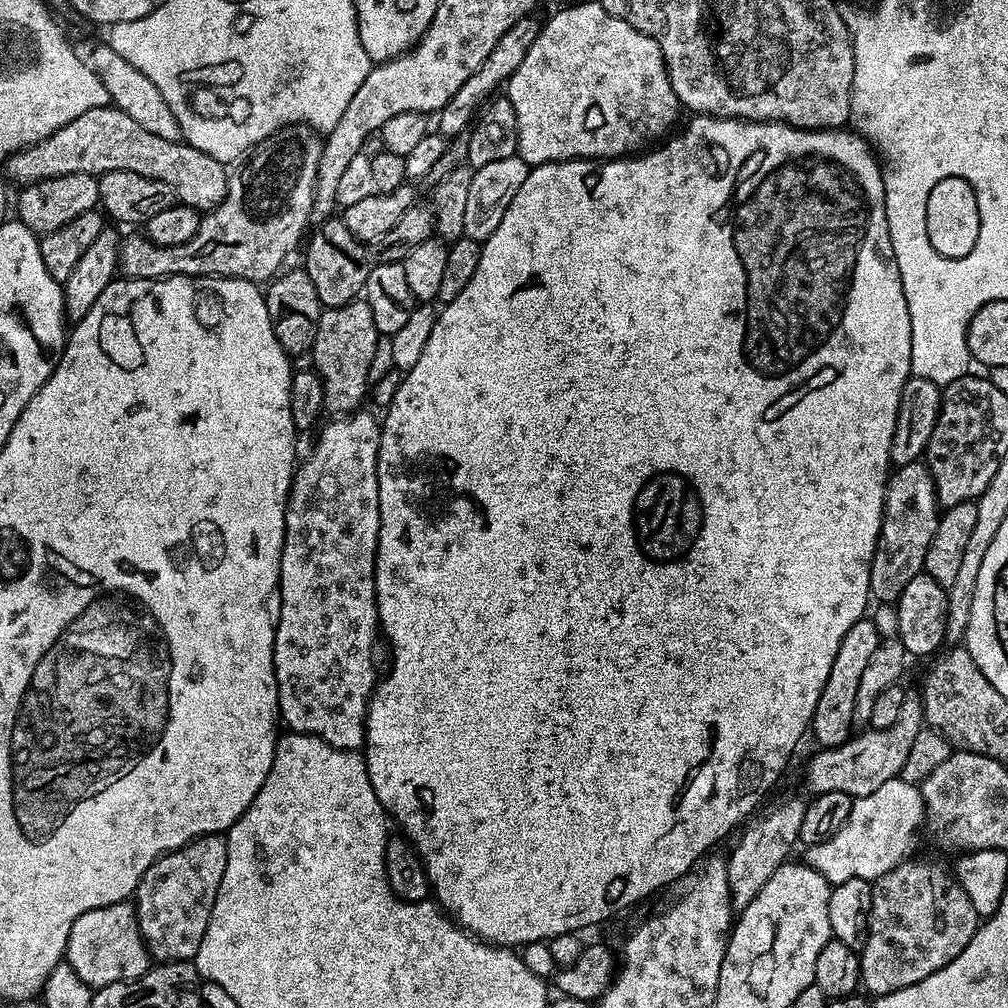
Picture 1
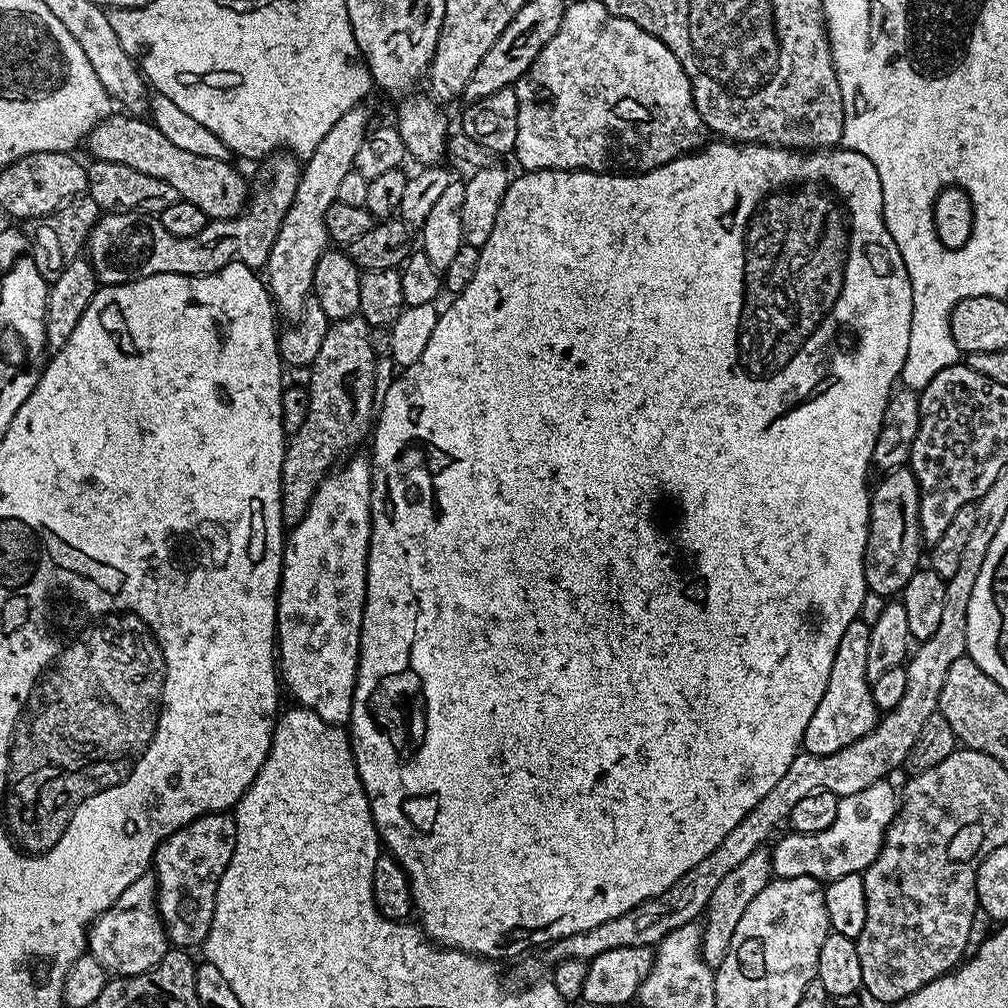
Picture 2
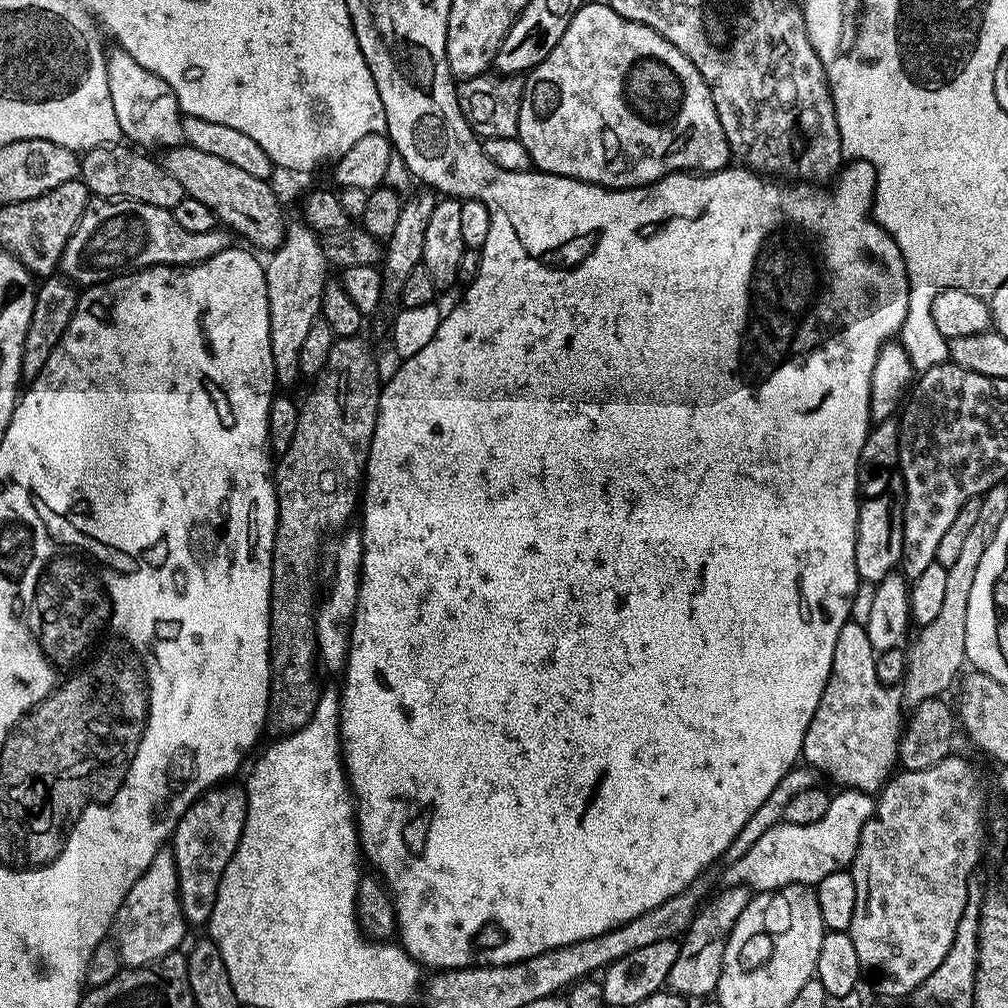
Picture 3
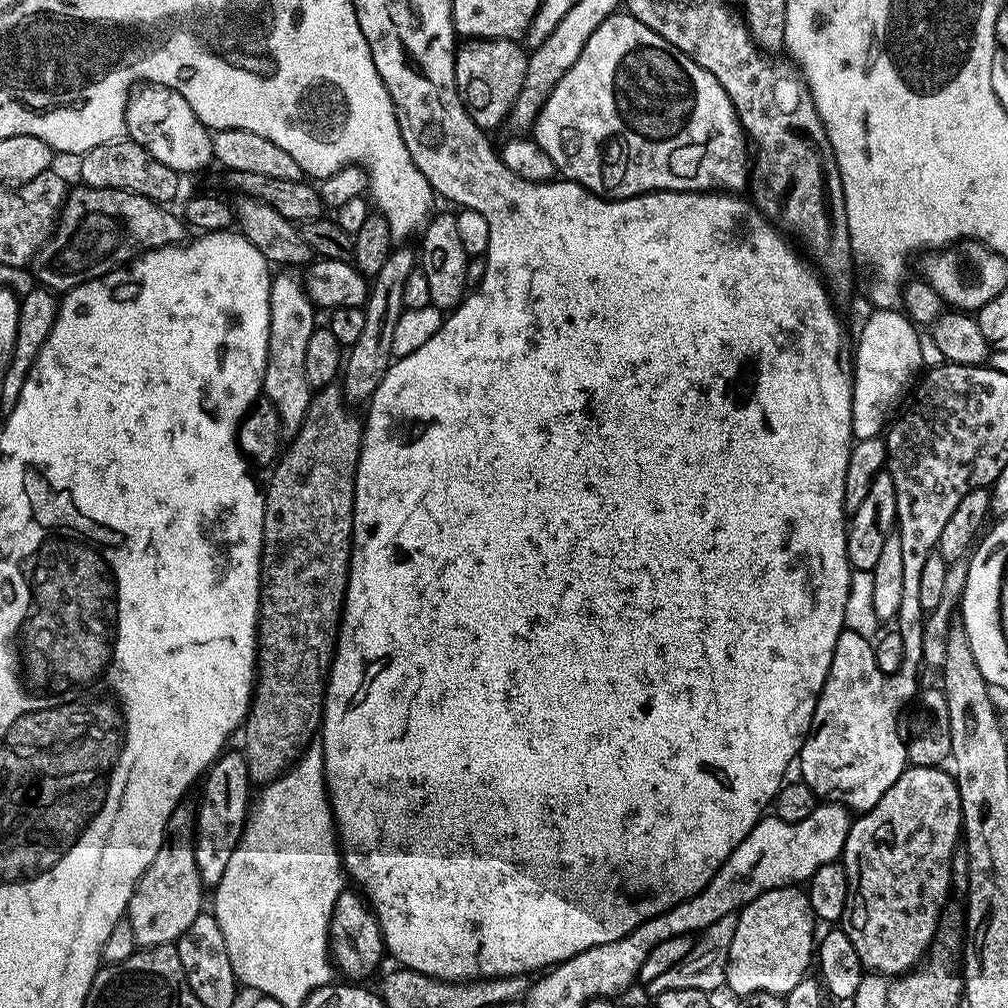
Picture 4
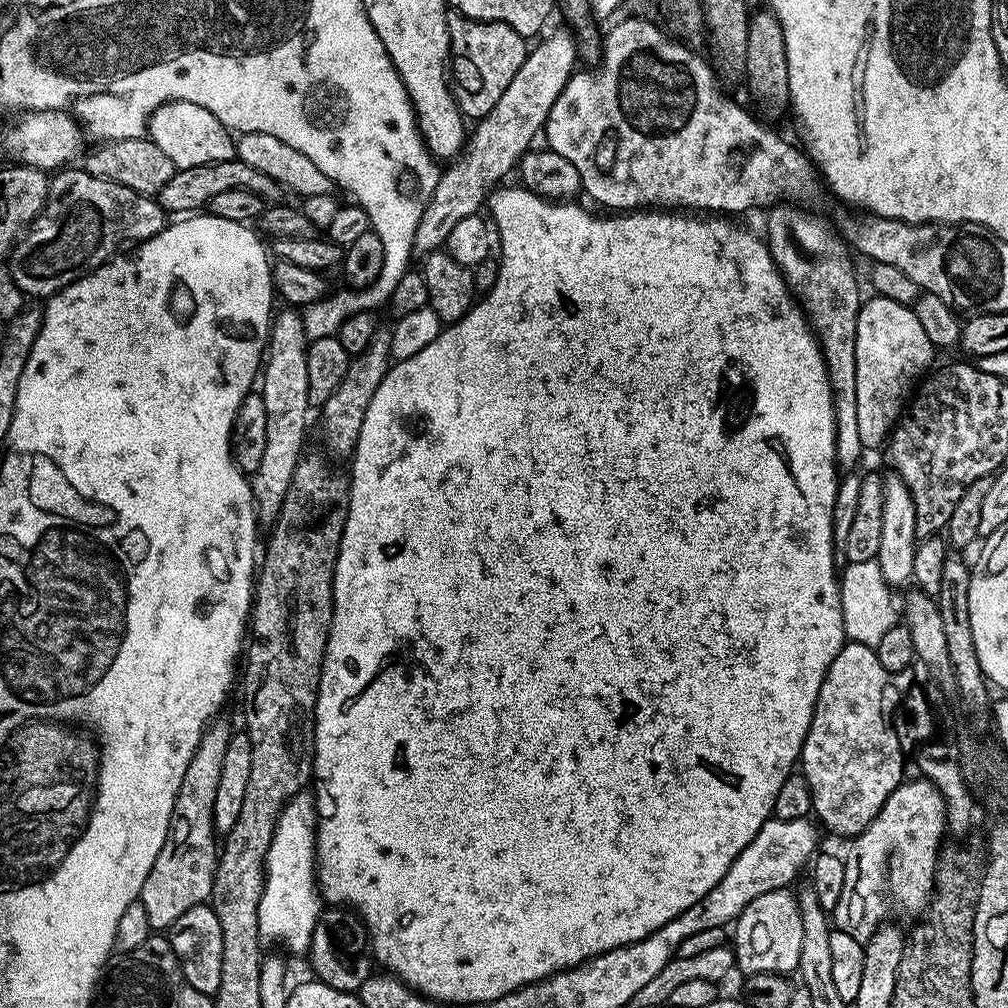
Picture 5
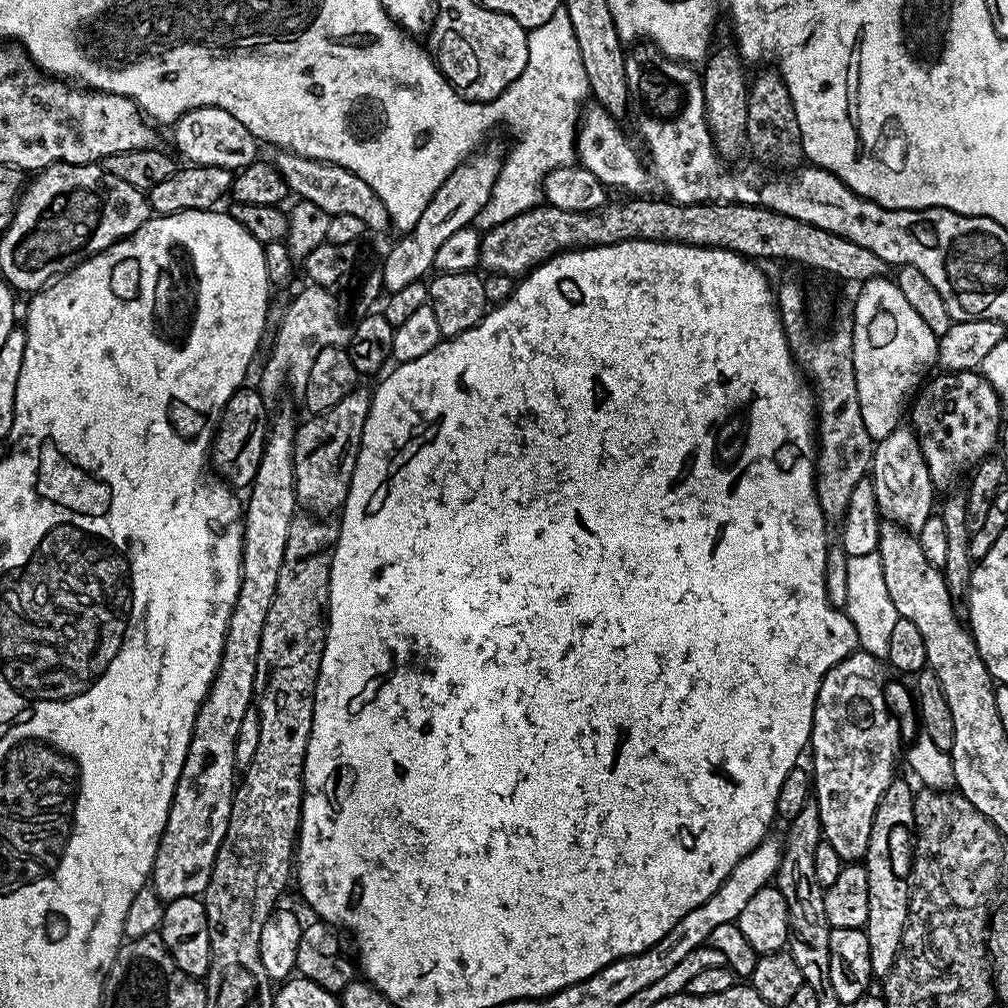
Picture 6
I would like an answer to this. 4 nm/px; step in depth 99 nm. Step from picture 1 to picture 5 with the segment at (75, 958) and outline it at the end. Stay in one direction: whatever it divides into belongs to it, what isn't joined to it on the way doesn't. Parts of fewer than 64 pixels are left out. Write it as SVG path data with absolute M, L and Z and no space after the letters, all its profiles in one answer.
M224 718L209 724L198 742L198 750L194 750L194 758L190 758L190 766L186 766L182 786L178 786L166 842L162 850L158 850L158 858L154 858L150 874L146 874L146 882L142 882L138 901L142 906L146 906L146 914L150 917L150 926L154 930L171 928L174 922L178 922L178 918L182 918L182 914L186 914L186 910L190 910L190 906L203 904L212 895L218 859L214 798L218 795L222 762L233 731L233 725L228 725Z

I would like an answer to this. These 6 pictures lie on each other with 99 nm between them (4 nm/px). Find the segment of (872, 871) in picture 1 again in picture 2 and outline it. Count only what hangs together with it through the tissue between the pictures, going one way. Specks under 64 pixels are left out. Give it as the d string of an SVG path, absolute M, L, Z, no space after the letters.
M879 780L874 786L866 786L866 790L858 790L858 794L841 796L834 822L818 834L789 831L788 836L777 839L770 848L773 873L779 878L809 876L821 882L837 880L842 874L864 873L878 858L886 830L896 816L898 792L890 785L888 780Z

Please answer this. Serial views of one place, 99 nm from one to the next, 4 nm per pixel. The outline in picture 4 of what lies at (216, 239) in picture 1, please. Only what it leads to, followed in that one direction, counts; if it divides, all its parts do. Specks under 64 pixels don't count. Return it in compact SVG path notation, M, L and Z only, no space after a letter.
M76 186L68 193L68 201L64 204L64 209L60 211L57 219L55 229L52 237L44 244L36 254L35 260L32 261L30 268L31 271L36 271L36 276L41 285L45 288L51 288L57 293L63 294L70 288L77 288L79 284L85 284L88 280L93 280L99 276L104 276L108 272L113 272L115 268L122 268L131 260L135 260L137 256L143 256L146 252L153 252L156 248L164 248L167 244L179 244L185 239L184 232L186 233L186 225L179 215L176 216L165 205L156 204L150 198L142 198L133 192L123 192L122 190L110 190L109 188L85 188L83 186Z

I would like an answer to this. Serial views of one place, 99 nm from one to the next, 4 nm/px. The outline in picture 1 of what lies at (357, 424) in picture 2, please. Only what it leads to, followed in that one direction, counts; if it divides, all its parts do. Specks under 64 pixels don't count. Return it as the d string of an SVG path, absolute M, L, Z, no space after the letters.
M362 298L351 300L346 306L321 311L310 364L322 378L324 406L329 413L352 412L363 402L368 392L368 375L376 360L376 343L381 340L380 331L374 326L374 314L370 314L370 306Z

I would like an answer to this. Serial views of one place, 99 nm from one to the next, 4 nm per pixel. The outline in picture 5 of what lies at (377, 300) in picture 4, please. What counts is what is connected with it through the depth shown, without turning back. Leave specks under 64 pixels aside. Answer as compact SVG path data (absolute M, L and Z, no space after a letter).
M377 327L376 333L372 335L370 342L365 346L364 353L349 359L348 369L342 377L338 390L334 390L334 394L330 394L330 398L322 406L324 421L320 424L320 432L324 435L325 446L323 445L323 447L329 457L344 456L344 458L348 458L356 451L358 434L362 430L362 421L366 419L370 398L374 398L374 390L378 390L378 386L382 386L382 378L386 378L390 367L391 337L391 327Z

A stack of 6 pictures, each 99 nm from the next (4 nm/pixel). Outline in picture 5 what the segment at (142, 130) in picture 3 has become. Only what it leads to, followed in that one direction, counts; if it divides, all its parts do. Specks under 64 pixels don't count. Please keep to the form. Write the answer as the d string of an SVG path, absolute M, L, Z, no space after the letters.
M171 100L158 106L148 119L147 139L154 141L174 162L176 169L190 166L206 166L214 162L231 160L236 154L236 140L233 133L206 106L194 106L194 102Z

